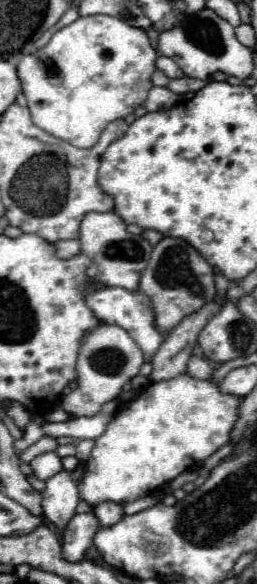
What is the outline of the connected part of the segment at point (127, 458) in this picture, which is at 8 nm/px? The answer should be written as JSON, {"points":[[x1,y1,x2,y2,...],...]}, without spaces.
{"points":[[181,374,171,380,153,382,141,390,123,410,115,414,107,430,95,440,93,452,85,462,85,474,79,482,79,494,91,506,101,502,127,504,151,494,155,488,171,482,181,472,207,460,217,448,229,442,229,432,237,420,237,408,241,398,223,394,211,380,197,380]]}

